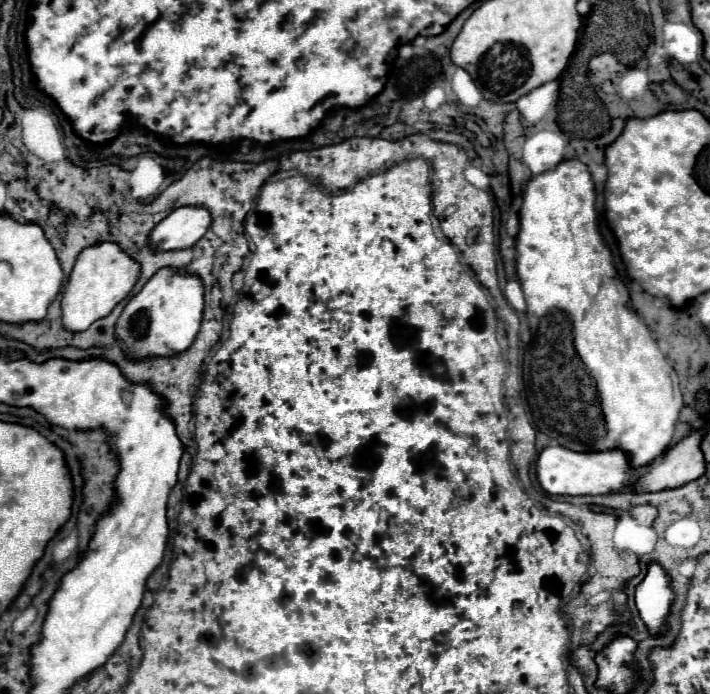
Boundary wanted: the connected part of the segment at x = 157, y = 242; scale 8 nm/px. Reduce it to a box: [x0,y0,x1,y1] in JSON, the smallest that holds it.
[150,205,212,251]

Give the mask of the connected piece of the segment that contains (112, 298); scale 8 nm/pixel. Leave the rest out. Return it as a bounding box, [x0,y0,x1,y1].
[62,241,140,331]

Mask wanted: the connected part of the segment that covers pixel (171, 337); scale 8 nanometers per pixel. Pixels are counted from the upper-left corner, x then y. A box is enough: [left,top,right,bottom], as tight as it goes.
[116,267,204,357]

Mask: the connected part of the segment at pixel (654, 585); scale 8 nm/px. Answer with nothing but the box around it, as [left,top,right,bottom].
[636,563,674,633]

